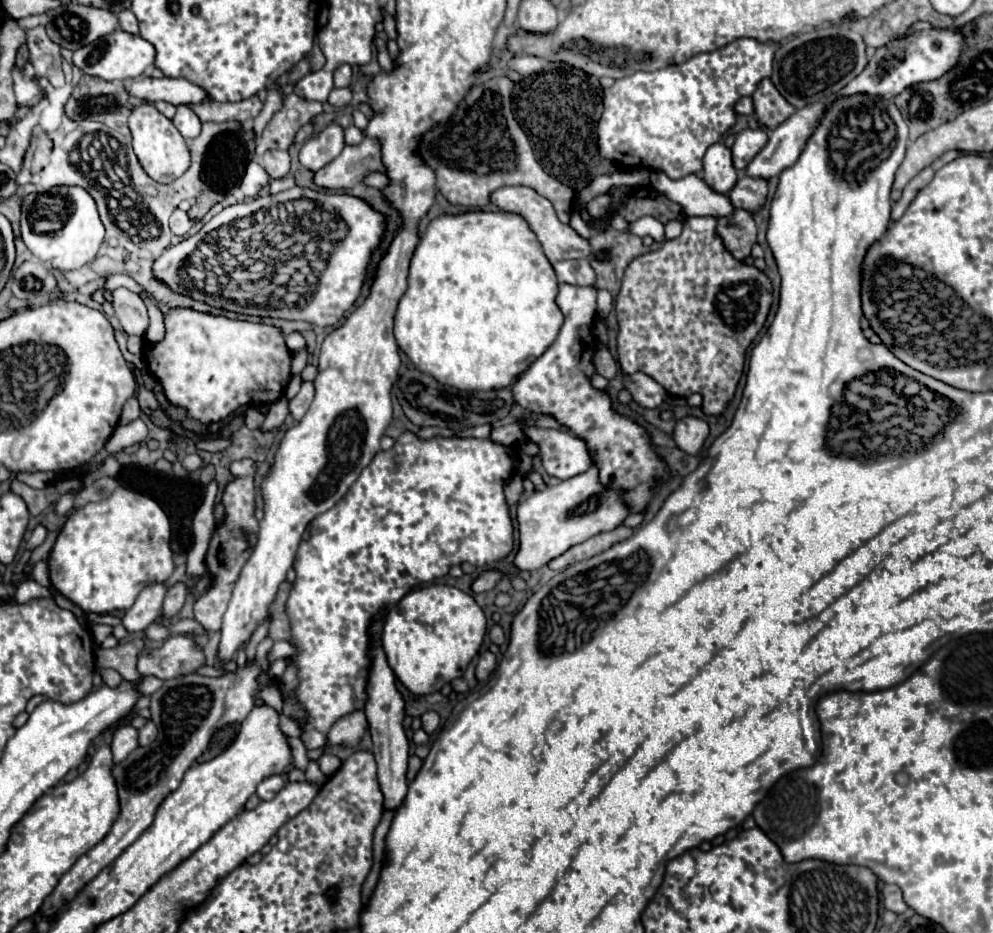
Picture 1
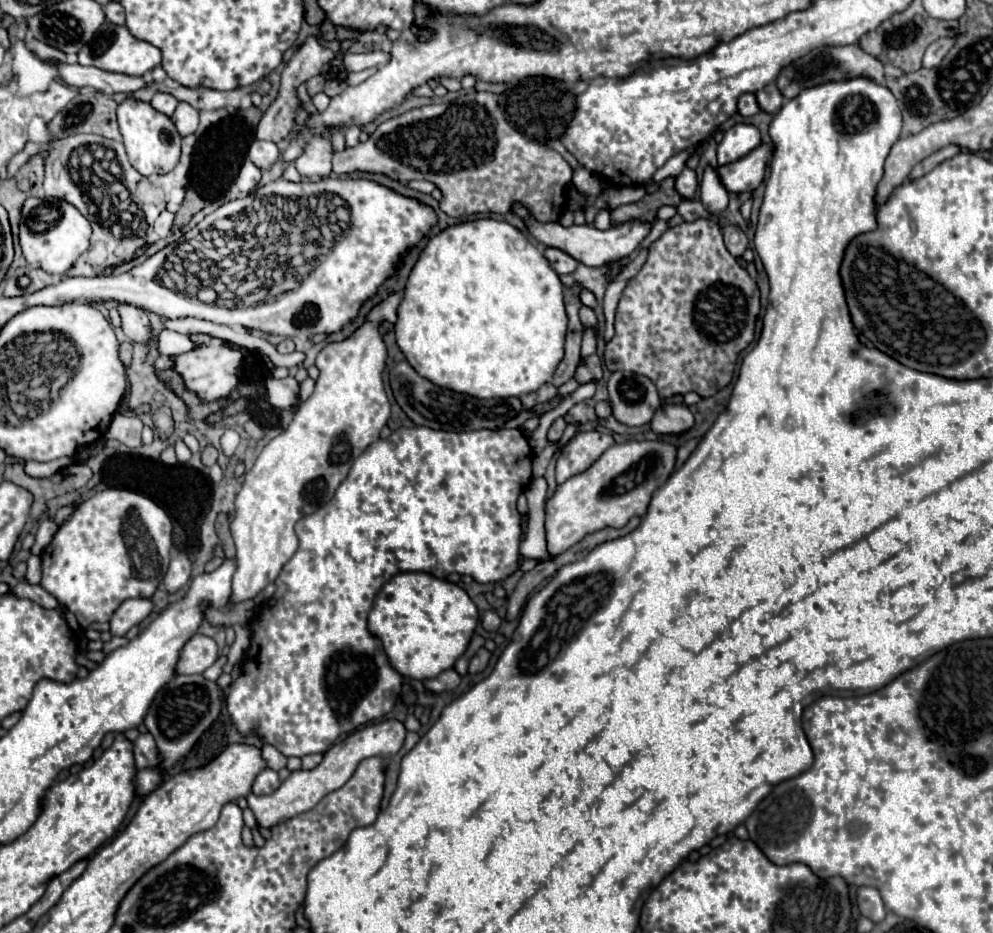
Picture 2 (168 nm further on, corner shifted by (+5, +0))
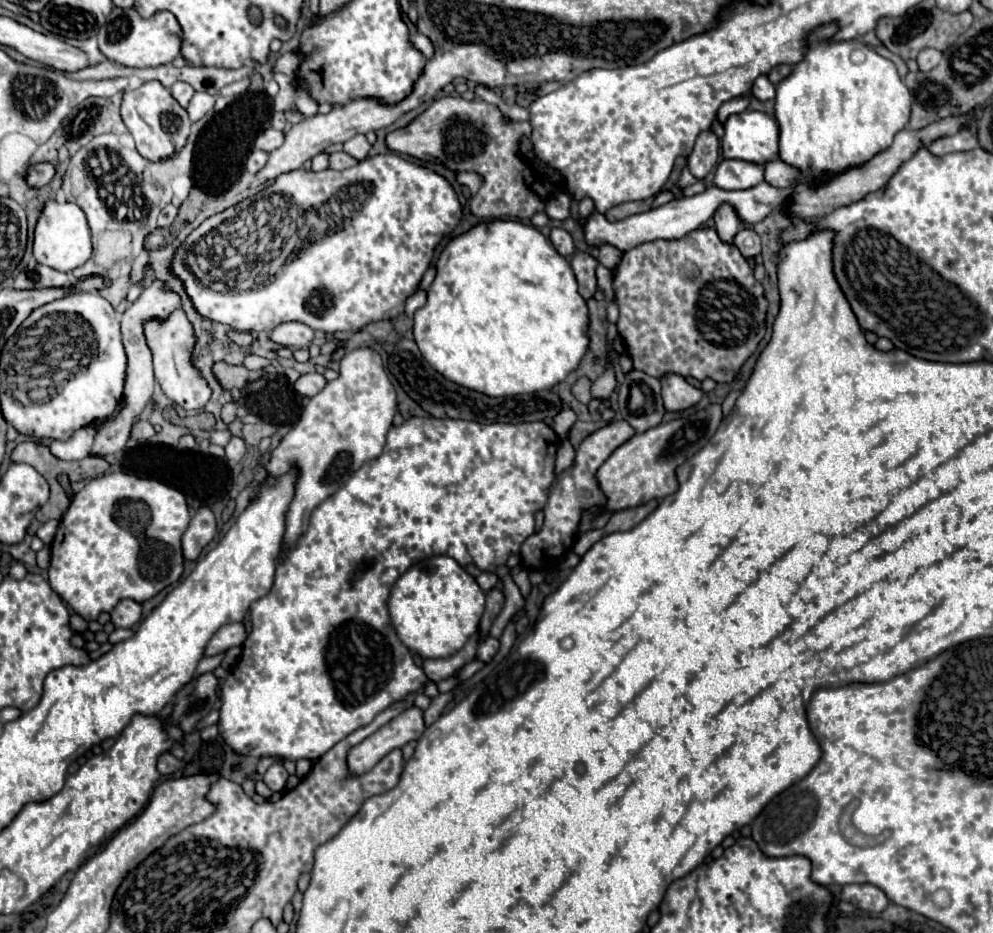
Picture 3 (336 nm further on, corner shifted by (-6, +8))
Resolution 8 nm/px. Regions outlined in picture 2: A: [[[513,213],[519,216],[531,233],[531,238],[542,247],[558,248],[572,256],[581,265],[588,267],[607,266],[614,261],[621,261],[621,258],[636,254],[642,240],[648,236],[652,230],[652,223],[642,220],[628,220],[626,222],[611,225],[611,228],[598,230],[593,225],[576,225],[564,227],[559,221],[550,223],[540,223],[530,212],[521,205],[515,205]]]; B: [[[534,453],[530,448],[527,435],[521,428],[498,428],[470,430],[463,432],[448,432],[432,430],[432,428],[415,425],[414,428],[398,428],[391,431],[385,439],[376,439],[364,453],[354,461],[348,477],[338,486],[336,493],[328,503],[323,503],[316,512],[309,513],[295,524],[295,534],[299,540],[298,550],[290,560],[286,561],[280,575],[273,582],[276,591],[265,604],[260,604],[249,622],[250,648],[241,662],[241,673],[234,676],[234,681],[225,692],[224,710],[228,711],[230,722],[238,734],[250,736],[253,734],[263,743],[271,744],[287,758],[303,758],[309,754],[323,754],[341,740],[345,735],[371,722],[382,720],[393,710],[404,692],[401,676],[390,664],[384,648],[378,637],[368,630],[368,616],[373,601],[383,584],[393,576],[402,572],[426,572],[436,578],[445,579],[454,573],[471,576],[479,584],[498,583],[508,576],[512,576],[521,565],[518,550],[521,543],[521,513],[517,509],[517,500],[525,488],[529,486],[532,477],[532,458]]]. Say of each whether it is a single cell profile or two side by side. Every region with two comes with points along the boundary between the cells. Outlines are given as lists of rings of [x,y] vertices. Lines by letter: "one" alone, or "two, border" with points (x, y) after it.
A: one
B: one

